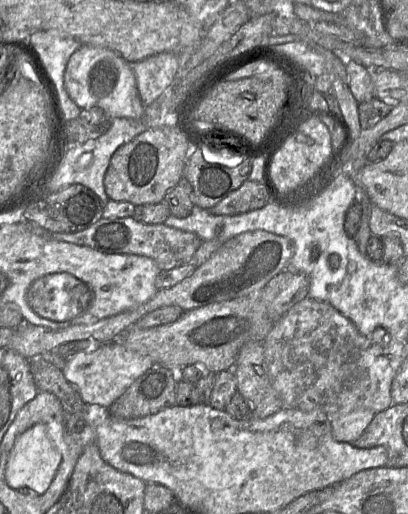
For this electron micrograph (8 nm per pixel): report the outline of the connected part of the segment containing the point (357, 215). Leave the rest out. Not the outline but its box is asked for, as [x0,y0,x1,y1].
[344,184,372,258]

